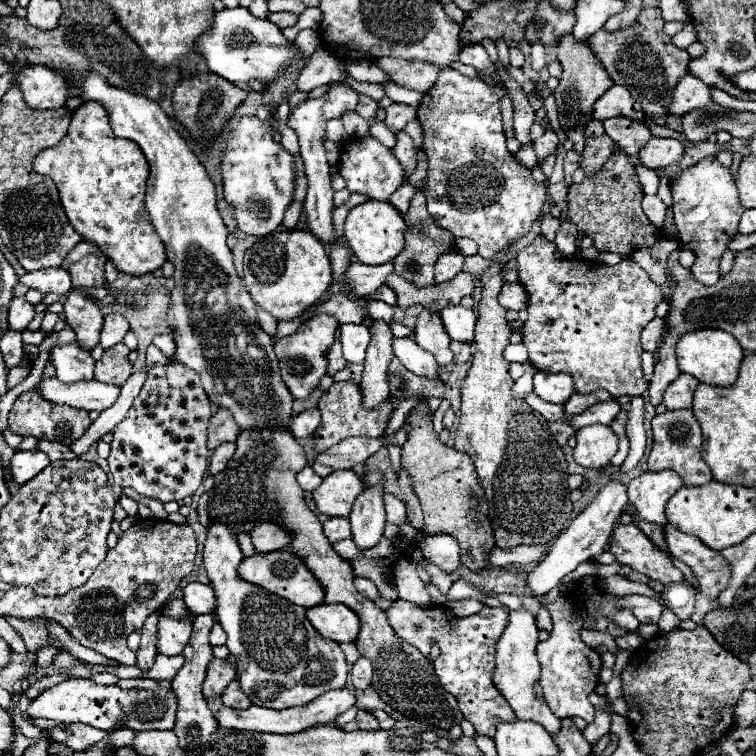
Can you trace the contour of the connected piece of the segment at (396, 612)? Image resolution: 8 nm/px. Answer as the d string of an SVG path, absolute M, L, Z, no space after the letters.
M394 600L388 608L388 622L396 636L418 650L430 650L432 644L440 646L436 676L458 700L458 708L464 712L464 718L472 722L480 736L492 738L492 732L496 732L496 720L516 720L516 714L508 708L508 702L492 684L492 672L496 668L496 642L508 626L508 612L484 606L478 614L460 618L446 606L420 608L406 600Z

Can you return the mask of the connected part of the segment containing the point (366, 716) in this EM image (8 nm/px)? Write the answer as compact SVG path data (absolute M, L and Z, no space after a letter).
M360 710L352 722L344 724L344 730L356 730L356 728L358 730L378 730L380 726L378 726L378 720L376 720L376 716L372 712Z

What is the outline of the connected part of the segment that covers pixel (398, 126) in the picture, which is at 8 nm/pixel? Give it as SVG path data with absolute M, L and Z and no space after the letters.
M392 104L386 110L386 126L392 132L400 132L410 120L416 118L416 108L408 106L408 104Z

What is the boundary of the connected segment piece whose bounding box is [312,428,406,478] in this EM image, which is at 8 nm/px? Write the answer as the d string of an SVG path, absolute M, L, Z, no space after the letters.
M400 428L392 438L346 438L334 444L332 448L324 450L324 454L318 454L312 468L318 476L326 478L328 474L336 470L350 470L356 464L364 462L370 454L374 454L382 444L394 442L402 444L406 440L404 428Z

